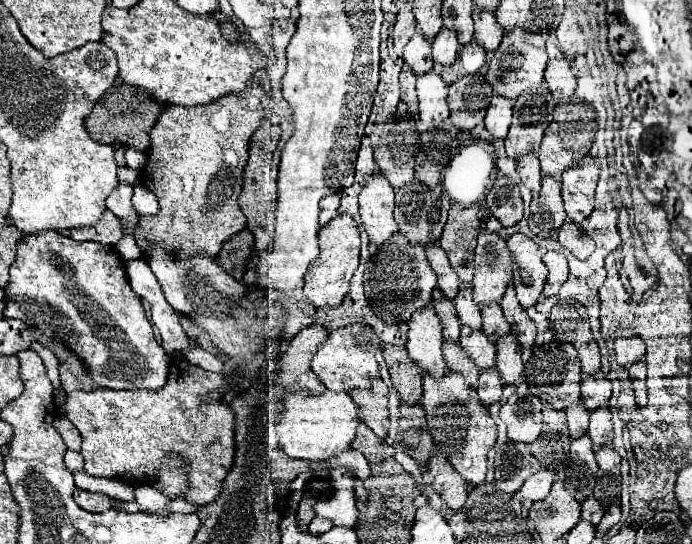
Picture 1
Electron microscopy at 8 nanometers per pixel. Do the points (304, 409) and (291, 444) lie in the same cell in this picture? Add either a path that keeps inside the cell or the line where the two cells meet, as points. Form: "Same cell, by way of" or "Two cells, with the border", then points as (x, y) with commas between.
Same cell, by way of (295, 428)

